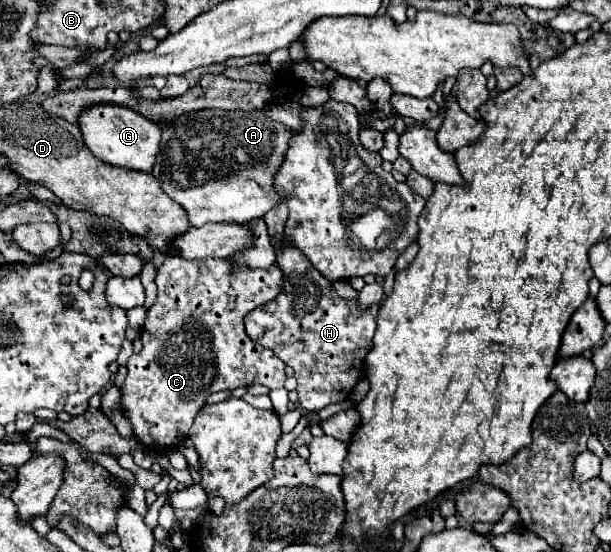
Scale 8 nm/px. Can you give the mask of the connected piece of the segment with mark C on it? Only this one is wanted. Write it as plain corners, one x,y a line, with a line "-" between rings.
166,257
166,261
162,263
162,267
158,269
156,273
156,285
158,285
158,297
156,297
156,303
148,309
148,317
146,317
146,323
144,323
144,329
142,329
142,351
138,355
132,355
128,359
128,375
126,375
126,383
122,387
122,407
124,407
124,415
130,419
132,423
132,429
134,429
134,435
150,449
156,449
160,453
168,453
172,449
176,449
186,437
188,437
188,431
194,423
194,417
196,413
202,409
206,397
210,393
216,393
216,391
232,391
232,389
238,389
238,387
248,387
248,385
254,385
254,383
260,383
260,385
266,385
268,389
280,389
284,387
284,381
286,381
286,373
284,373
284,363
274,355
270,353
270,349
264,349
262,345
250,341
250,337
246,337
246,331
244,331
244,315
250,313
252,309
260,307
260,305
266,305
270,303
272,299
276,299
276,295
282,291
282,271
272,265
270,269
234,269
230,265
230,261
178,261
178,257

